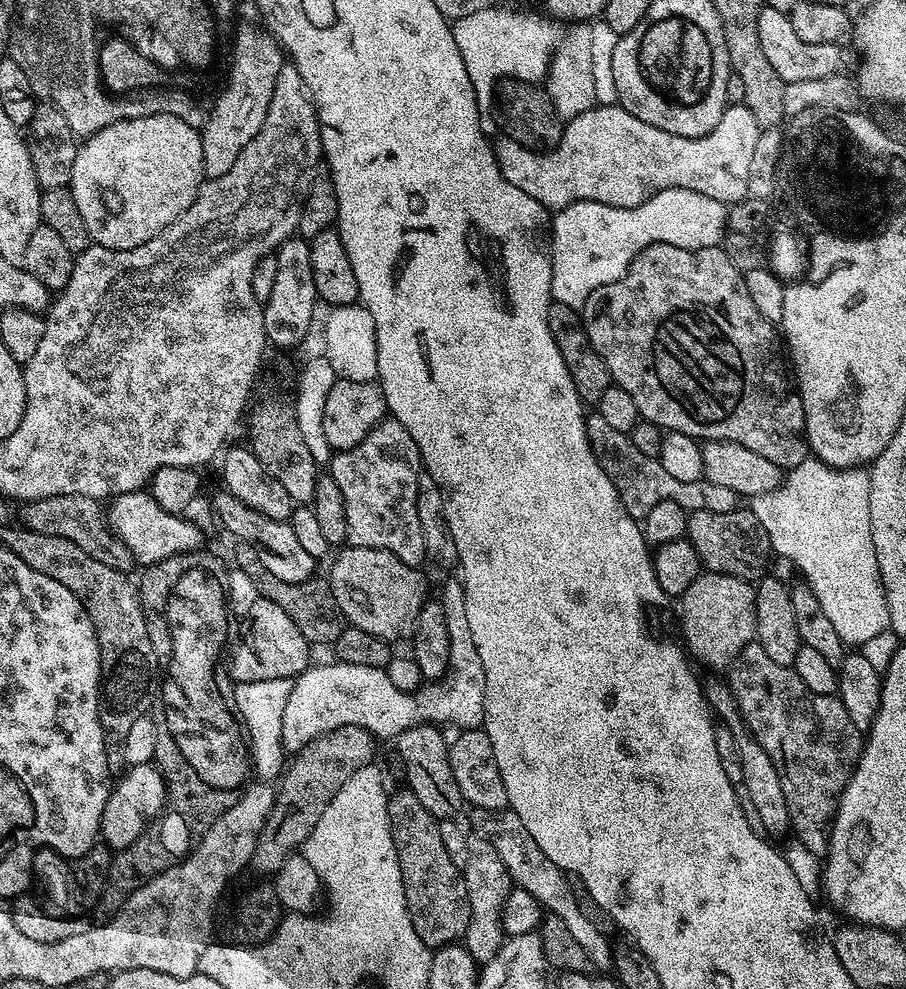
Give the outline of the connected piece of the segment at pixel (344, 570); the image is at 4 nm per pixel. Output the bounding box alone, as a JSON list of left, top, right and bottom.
[326,546,430,642]

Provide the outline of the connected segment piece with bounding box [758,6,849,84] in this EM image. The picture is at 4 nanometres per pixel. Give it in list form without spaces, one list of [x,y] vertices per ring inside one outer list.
[[[767,6],[761,7],[758,14],[758,39],[762,50],[766,53],[770,66],[778,73],[785,84],[790,82],[807,82],[814,78],[830,78],[849,71],[848,52],[843,43],[827,44],[826,42],[802,42],[798,38],[788,13],[774,10]]]

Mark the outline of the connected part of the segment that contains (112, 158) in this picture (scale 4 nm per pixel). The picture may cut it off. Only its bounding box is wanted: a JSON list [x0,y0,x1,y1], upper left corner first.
[70,114,204,250]

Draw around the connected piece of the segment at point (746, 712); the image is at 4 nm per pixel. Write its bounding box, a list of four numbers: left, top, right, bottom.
[726,643,862,858]

